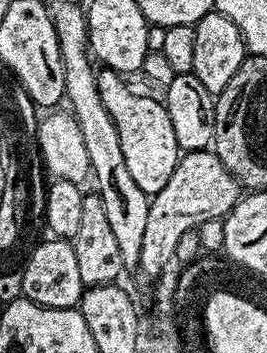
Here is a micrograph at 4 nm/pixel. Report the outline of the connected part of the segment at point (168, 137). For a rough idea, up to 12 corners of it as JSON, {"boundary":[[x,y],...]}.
{"boundary":[[96,72],[125,165],[152,197],[181,156],[167,106]]}

